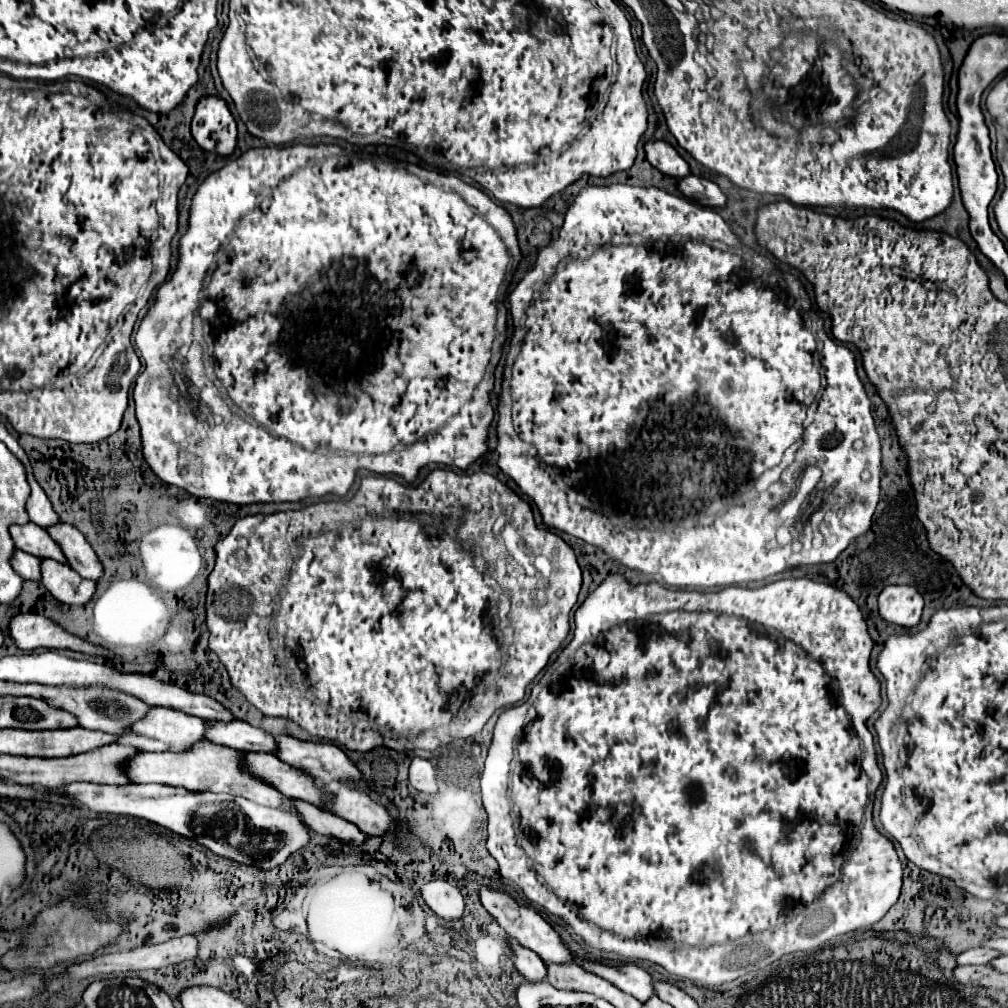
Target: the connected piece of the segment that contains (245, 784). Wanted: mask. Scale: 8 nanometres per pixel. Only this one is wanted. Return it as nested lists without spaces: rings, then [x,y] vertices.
[[[207,740],[191,744],[187,750],[181,752],[139,752],[129,756],[123,762],[123,772],[131,782],[159,782],[159,784],[169,784],[169,786],[181,786],[193,792],[215,792],[215,794],[231,794],[231,796],[241,796],[247,798],[255,804],[269,806],[269,808],[279,808],[287,810],[289,806],[285,800],[287,796],[281,796],[275,788],[269,788],[267,784],[261,784],[259,780],[253,780],[251,776],[245,776],[237,768],[237,756],[239,750],[225,748],[211,744]]]

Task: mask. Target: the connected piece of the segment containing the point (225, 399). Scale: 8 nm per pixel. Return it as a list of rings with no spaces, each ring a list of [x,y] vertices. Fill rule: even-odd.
[[[295,144],[295,146],[285,146],[285,148],[283,148],[283,146],[279,146],[279,148],[277,148],[277,146],[271,146],[271,148],[255,148],[255,150],[247,150],[247,152],[241,154],[239,158],[231,160],[229,164],[225,164],[221,170],[213,172],[213,174],[199,186],[197,194],[193,196],[193,202],[191,202],[191,216],[189,216],[189,228],[187,228],[185,236],[181,238],[181,246],[179,246],[177,270],[173,272],[171,280],[165,282],[165,284],[159,288],[159,292],[157,292],[157,302],[149,308],[145,320],[141,322],[141,326],[139,326],[137,334],[135,334],[135,344],[137,344],[139,352],[141,352],[141,358],[145,360],[145,368],[143,368],[143,372],[137,376],[137,380],[135,380],[135,392],[133,392],[135,406],[137,406],[137,420],[139,420],[139,424],[141,424],[141,438],[143,438],[143,448],[145,448],[145,462],[151,466],[151,470],[153,470],[163,482],[173,484],[173,486],[177,486],[177,488],[183,488],[183,490],[187,490],[187,492],[193,494],[193,496],[211,498],[211,500],[221,500],[221,502],[233,502],[233,504],[285,502],[285,500],[287,500],[287,502],[291,502],[291,500],[297,502],[297,500],[303,500],[303,498],[321,498],[321,496],[325,496],[325,494],[345,496],[347,490],[351,488],[353,480],[355,480],[355,474],[357,474],[359,470],[371,470],[371,472],[377,472],[377,474],[397,474],[397,476],[403,476],[407,482],[413,482],[415,476],[417,476],[417,472],[419,472],[419,468],[423,468],[423,466],[427,466],[427,464],[445,464],[445,466],[455,466],[455,468],[465,470],[471,462],[475,462],[475,460],[487,450],[487,446],[485,446],[487,426],[489,426],[491,420],[493,420],[493,408],[489,406],[489,390],[493,388],[493,376],[488,373],[485,375],[485,370],[487,370],[487,364],[489,364],[489,370],[495,368],[497,360],[501,358],[501,344],[507,339],[507,308],[500,302],[497,314],[497,292],[499,292],[499,286],[501,286],[501,282],[503,282],[503,278],[505,278],[505,268],[507,268],[509,258],[511,258],[511,270],[513,270],[513,268],[517,266],[517,262],[521,260],[519,246],[517,246],[517,238],[515,238],[515,226],[513,226],[513,222],[511,222],[511,216],[503,210],[503,206],[499,206],[499,202],[495,202],[495,200],[491,200],[487,194],[483,194],[483,190],[479,190],[479,188],[475,188],[475,186],[471,186],[471,184],[461,182],[459,178],[455,178],[452,174],[429,170],[410,163],[402,164],[400,162],[400,166],[398,166],[398,162],[386,156],[381,156],[379,161],[379,156],[375,153],[371,156],[371,154],[364,152],[363,160],[363,158],[359,158],[357,154],[349,154],[349,152],[341,150],[339,146],[337,146],[337,156],[329,156],[329,160],[321,160],[321,158],[325,158],[325,156],[327,156],[327,146],[319,146],[319,148],[317,148],[317,146]],[[267,188],[271,188],[271,192],[265,192],[265,196],[261,196],[261,204],[253,210],[253,202],[257,202],[259,192],[263,192],[263,190],[267,190]],[[215,252],[217,252],[217,260],[215,260],[217,266],[215,266],[215,270],[211,272],[211,282],[209,282],[207,288],[203,290],[203,280],[205,280],[205,276],[207,276],[209,266],[213,264]],[[177,346],[183,346],[183,364],[185,364],[185,366],[183,366],[183,378],[185,378],[185,380],[183,380],[183,384],[185,384],[183,390],[181,390],[181,388],[177,386],[177,382],[173,380],[173,370],[171,370],[171,366],[173,366],[171,362],[175,360]],[[275,426],[285,426],[285,428],[287,428],[287,436],[283,436],[281,432],[277,432]]]

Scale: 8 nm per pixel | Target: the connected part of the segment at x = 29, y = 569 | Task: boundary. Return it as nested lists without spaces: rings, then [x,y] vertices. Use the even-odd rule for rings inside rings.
[[[17,550],[17,556],[13,556],[13,568],[17,568],[17,574],[21,574],[25,580],[41,580],[41,560],[37,556]]]

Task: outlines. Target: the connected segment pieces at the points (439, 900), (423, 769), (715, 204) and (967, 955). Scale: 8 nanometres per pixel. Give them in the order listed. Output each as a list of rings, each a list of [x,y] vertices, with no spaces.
[[[431,880],[421,886],[421,896],[425,904],[441,918],[455,920],[461,918],[465,902],[459,888],[451,886],[447,880]]]
[[[413,758],[411,768],[409,768],[409,782],[425,794],[435,794],[439,790],[437,786],[437,772],[429,760],[423,758]]]
[[[689,176],[679,182],[679,190],[683,196],[689,196],[693,202],[709,208],[723,208],[727,204],[727,196],[721,192],[721,188],[705,178]]]
[[[969,948],[957,954],[957,966],[965,964],[987,964],[989,960],[997,958],[1001,952],[993,952],[991,948]]]

